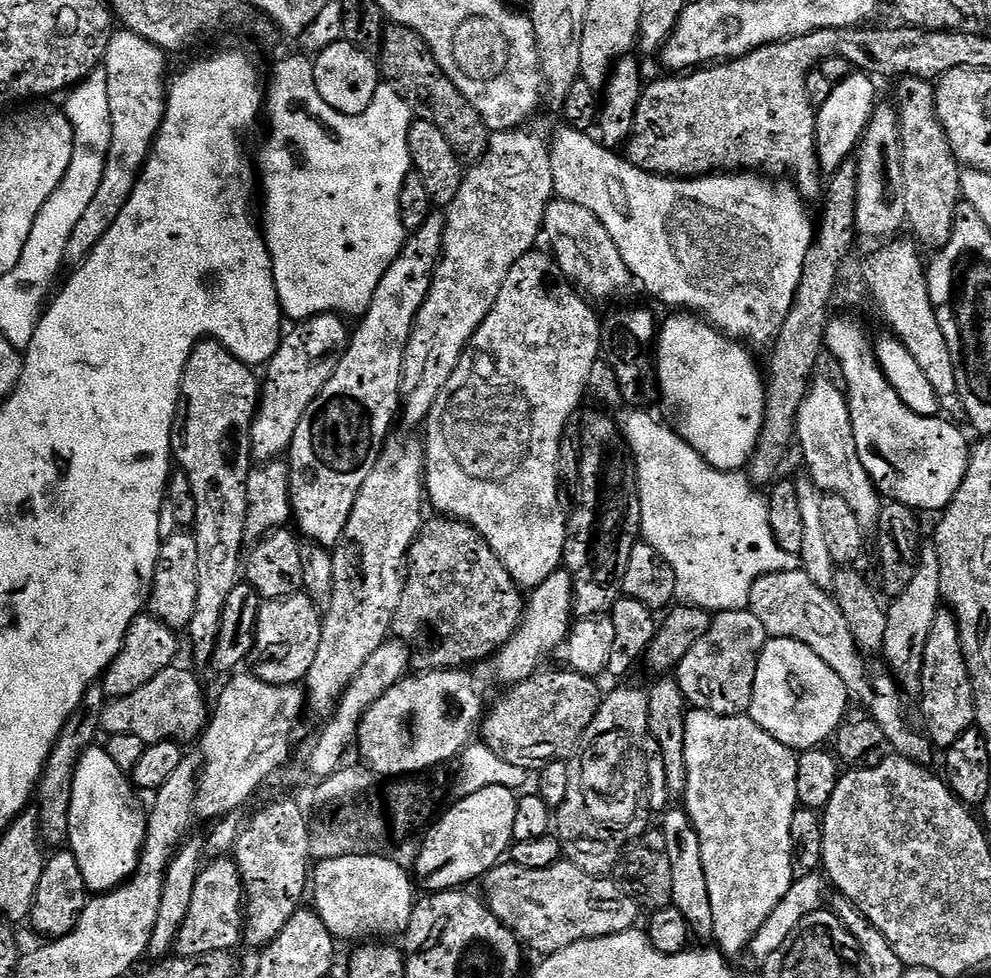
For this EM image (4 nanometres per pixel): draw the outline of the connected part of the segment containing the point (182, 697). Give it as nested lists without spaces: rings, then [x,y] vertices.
[[[172,665],[166,670],[162,670],[157,678],[152,678],[142,689],[136,690],[134,694],[127,695],[120,700],[109,701],[101,716],[101,729],[111,736],[118,734],[134,734],[136,738],[141,738],[144,744],[163,744],[169,742],[195,741],[203,735],[210,719],[210,708],[206,706],[206,700],[202,688],[197,678],[188,670],[180,668],[179,665]]]

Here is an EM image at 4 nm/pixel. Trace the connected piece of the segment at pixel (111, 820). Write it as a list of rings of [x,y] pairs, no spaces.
[[[107,747],[87,748],[80,759],[80,767],[74,774],[76,795],[70,798],[70,826],[68,827],[67,847],[80,867],[84,884],[92,894],[103,894],[120,887],[131,878],[140,866],[140,854],[144,851],[144,840],[148,836],[148,818],[145,809],[140,809],[136,801],[137,789],[129,773],[118,770],[112,761]]]

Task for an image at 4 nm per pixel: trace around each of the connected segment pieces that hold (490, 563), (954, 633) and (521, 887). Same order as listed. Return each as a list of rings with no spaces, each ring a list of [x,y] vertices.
[[[429,519],[421,527],[408,552],[402,598],[392,623],[392,632],[410,649],[411,667],[420,672],[467,668],[495,656],[496,651],[515,634],[526,607],[525,593],[480,533],[463,520],[436,519],[440,520]]]
[[[942,610],[930,626],[930,638],[926,638],[926,654],[922,658],[922,682],[920,683],[920,712],[924,715],[926,735],[937,749],[946,750],[962,734],[974,725],[974,697],[971,693],[970,675],[959,641],[959,626],[955,614]]]
[[[501,862],[488,871],[488,875],[483,877],[482,884],[488,887],[488,892],[492,895],[492,900],[487,901],[488,908],[516,935],[517,940],[527,947],[529,944],[534,951],[540,952],[541,957],[552,956],[558,950],[566,950],[566,946],[574,946],[574,942],[628,932],[631,928],[637,927],[636,919],[642,915],[640,905],[633,901],[615,879],[588,876],[571,862],[551,864],[542,870],[530,870],[526,866]]]

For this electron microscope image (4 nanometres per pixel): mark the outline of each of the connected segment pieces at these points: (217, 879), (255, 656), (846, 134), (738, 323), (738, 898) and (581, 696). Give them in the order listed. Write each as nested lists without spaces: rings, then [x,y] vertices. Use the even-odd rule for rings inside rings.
[[[226,856],[213,859],[211,862],[212,864],[209,865],[209,863],[207,863],[201,869],[200,874],[198,875],[197,881],[195,882],[195,888],[192,892],[192,902],[190,904],[190,908],[188,908],[186,918],[184,922],[182,923],[181,928],[177,930],[174,936],[176,937],[175,953],[182,957],[197,957],[201,954],[231,951],[232,949],[235,949],[234,946],[236,944],[239,945],[241,943],[241,940],[243,937],[244,918],[246,915],[246,897],[244,895],[244,883],[240,876],[240,869],[237,867],[233,859],[230,859],[229,857],[226,857]]]
[[[297,594],[286,596],[282,600],[263,601],[256,619],[256,637],[254,638],[250,657],[250,665],[252,664],[252,668],[250,668],[251,675],[257,676],[262,682],[274,686],[299,685],[318,654],[318,642],[322,642],[323,625],[321,609],[316,606],[308,595]]]
[[[854,72],[833,85],[826,106],[816,113],[816,162],[824,174],[831,174],[849,159],[860,144],[873,115],[876,98],[875,81],[865,73]]]
[[[563,126],[553,135],[550,140],[550,151],[552,153],[552,173],[554,174],[555,195],[562,200],[569,200],[584,206],[592,211],[604,226],[608,235],[612,238],[624,264],[638,283],[658,301],[674,306],[676,310],[689,310],[704,317],[713,327],[719,329],[729,339],[738,342],[744,341],[749,345],[764,346],[771,345],[782,326],[785,324],[786,316],[793,305],[794,294],[797,293],[798,283],[801,281],[802,268],[805,266],[806,254],[815,240],[815,225],[804,207],[803,197],[791,184],[774,184],[768,178],[750,172],[719,172],[699,177],[668,177],[652,175],[648,171],[638,170],[623,155],[617,154],[613,149],[604,147],[599,139],[592,140],[587,131],[576,126]]]
[[[748,714],[723,717],[722,723],[716,722],[712,732],[714,735],[720,736],[716,740],[716,748],[728,759],[728,764],[712,764],[709,768],[700,769],[695,768],[694,763],[688,762],[685,766],[685,784],[682,789],[684,803],[682,804],[692,820],[702,850],[702,870],[706,870],[706,890],[710,894],[710,910],[714,914],[714,944],[719,951],[724,953],[725,957],[733,958],[732,956],[738,955],[743,948],[745,951],[751,945],[753,938],[758,934],[758,930],[762,930],[762,926],[768,921],[770,914],[774,914],[778,902],[782,902],[782,898],[786,898],[794,879],[792,823],[796,820],[796,812],[798,813],[798,756],[795,751],[789,750],[785,744],[778,742],[770,734],[766,734],[766,730],[762,730],[762,726],[754,723],[751,715]],[[783,768],[784,780],[776,780],[776,772],[782,771]]]
[[[561,667],[562,669],[547,668],[533,673],[528,680],[524,680],[521,684],[512,685],[510,690],[505,691],[489,707],[482,721],[483,744],[490,750],[494,750],[494,754],[498,754],[498,758],[502,758],[514,766],[528,768],[533,766],[532,764],[543,766],[553,762],[567,761],[580,747],[580,739],[586,726],[590,726],[594,714],[598,714],[600,709],[602,691],[600,692],[599,686],[596,685],[599,683],[593,677],[583,676],[577,672],[565,670],[563,667]]]

